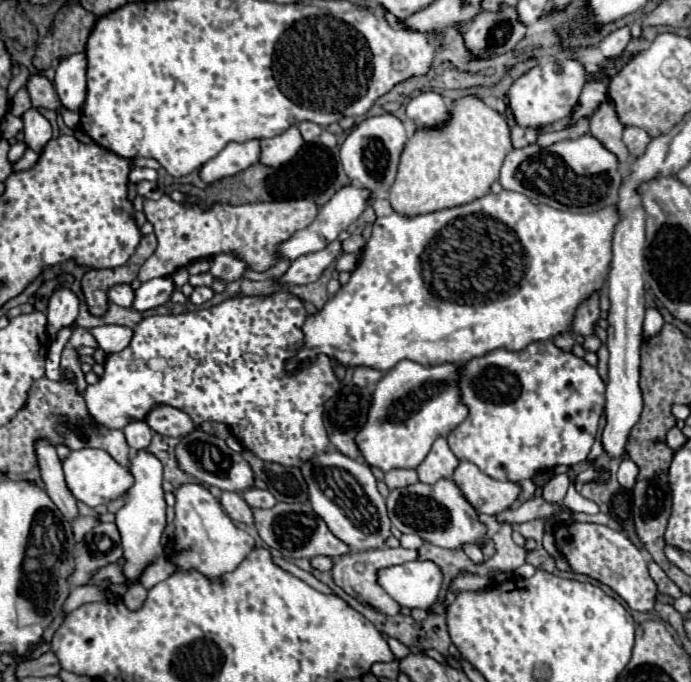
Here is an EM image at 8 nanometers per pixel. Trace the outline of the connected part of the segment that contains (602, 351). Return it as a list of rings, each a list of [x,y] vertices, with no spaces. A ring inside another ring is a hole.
[[[600,346],[596,356],[598,356],[598,374],[606,382],[608,380],[608,350],[606,350],[606,346]]]

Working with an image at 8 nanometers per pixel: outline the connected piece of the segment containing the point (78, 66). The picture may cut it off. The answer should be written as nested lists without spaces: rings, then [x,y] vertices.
[[[72,54],[58,62],[54,78],[56,94],[66,110],[80,112],[86,100],[86,56]]]

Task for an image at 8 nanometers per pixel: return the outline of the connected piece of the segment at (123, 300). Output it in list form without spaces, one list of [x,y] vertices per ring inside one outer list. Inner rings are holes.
[[[118,284],[108,290],[108,298],[118,306],[128,308],[134,302],[134,290],[130,288],[130,284]]]

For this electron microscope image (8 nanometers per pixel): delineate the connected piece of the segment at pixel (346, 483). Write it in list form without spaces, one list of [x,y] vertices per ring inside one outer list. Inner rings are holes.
[[[332,450],[314,456],[312,462],[306,462],[302,466],[302,474],[310,490],[310,504],[314,512],[330,526],[330,532],[336,538],[358,552],[386,546],[386,540],[392,536],[390,518],[386,514],[384,498],[376,488],[376,478],[368,466]]]

